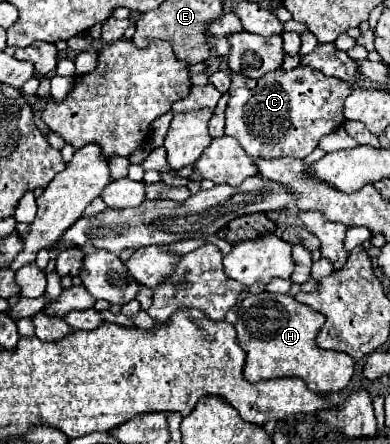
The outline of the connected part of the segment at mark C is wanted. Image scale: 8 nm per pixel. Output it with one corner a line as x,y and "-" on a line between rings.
297,66
293,70
275,70
265,74
259,82
249,82
243,74
233,74
229,88
229,102
225,110
225,134
239,140
243,150
251,158
279,158
293,156
305,158
317,148
319,138
335,132
343,122
343,100
351,94
351,86
339,78
329,78
307,66

